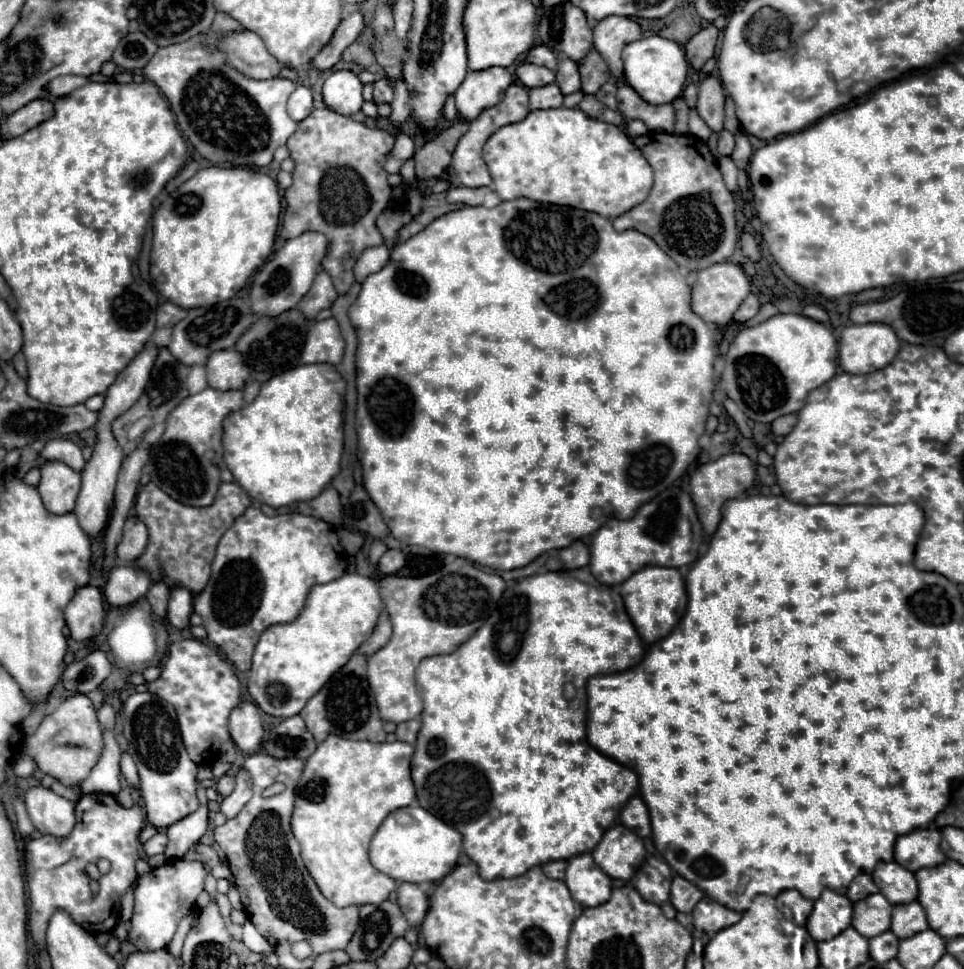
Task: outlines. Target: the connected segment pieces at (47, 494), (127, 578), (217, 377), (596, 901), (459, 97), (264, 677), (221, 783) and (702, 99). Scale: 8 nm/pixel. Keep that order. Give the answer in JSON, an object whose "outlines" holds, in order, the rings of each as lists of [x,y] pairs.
{"outlines":[[[[45,463],[41,469],[39,495],[49,513],[71,513],[81,487],[81,475],[65,463]]],[[[117,567],[109,573],[105,587],[105,599],[113,607],[127,607],[147,595],[151,581],[147,573],[135,567]]],[[[215,351],[207,365],[207,383],[213,389],[243,389],[249,379],[249,367],[237,351]]],[[[581,853],[567,861],[565,885],[583,907],[601,905],[611,895],[611,877],[595,865],[591,853]]],[[[491,67],[485,71],[469,71],[465,81],[455,93],[455,103],[461,121],[473,121],[483,109],[497,105],[505,89],[513,83],[513,77],[503,67]]],[[[345,573],[331,583],[315,585],[295,621],[271,625],[259,637],[249,671],[249,693],[255,703],[273,717],[297,715],[359,645],[371,637],[381,609],[383,601],[377,583],[359,573]]],[[[223,775],[217,779],[217,793],[221,797],[227,797],[231,795],[231,791],[235,789],[235,777],[233,775]]],[[[707,77],[705,81],[701,81],[697,111],[713,133],[723,131],[723,107],[725,107],[725,93],[721,83],[715,77]]]]}

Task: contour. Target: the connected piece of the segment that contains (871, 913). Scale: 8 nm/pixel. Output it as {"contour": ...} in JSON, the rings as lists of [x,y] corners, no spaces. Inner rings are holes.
{"contour":[[[881,893],[869,895],[853,905],[853,927],[867,939],[877,937],[889,929],[891,909],[893,905]]]}

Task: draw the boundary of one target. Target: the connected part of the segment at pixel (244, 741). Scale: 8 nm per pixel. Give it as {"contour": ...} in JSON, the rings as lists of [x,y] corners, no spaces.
{"contour":[[[241,701],[229,717],[229,733],[235,745],[245,753],[255,753],[261,749],[263,725],[259,707],[253,701]]]}

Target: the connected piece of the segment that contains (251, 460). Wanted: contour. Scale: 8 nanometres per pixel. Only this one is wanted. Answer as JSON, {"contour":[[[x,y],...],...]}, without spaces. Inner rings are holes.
{"contour":[[[299,365],[261,385],[253,403],[225,419],[223,459],[235,481],[259,503],[275,509],[317,497],[339,473],[343,453],[343,395],[345,381],[333,365]]]}

